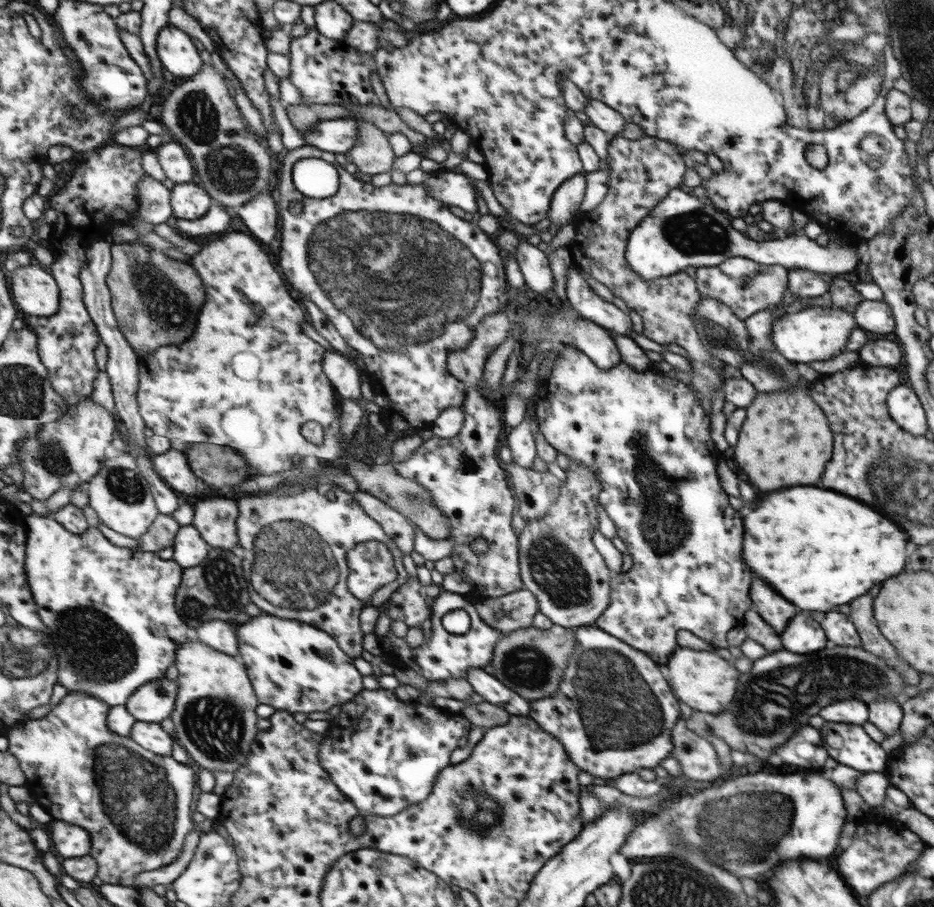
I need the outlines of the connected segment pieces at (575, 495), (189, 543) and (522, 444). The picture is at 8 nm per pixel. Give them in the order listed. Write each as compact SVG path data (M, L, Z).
M570 462L558 498L543 517L527 521L522 530L522 580L537 597L540 612L564 628L591 625L611 603L608 566L593 540L601 490L602 483L588 466Z
M191 524L181 527L174 549L174 559L187 569L202 564L213 546L204 540L198 527Z
M524 418L518 426L512 427L510 434L508 434L507 446L511 450L515 464L522 466L522 468L533 469L537 447L529 421Z

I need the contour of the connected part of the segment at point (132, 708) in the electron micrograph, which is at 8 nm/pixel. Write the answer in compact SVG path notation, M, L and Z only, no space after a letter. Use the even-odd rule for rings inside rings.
M159 678L145 684L127 704L129 711L147 723L163 723L178 706L181 684L179 679Z

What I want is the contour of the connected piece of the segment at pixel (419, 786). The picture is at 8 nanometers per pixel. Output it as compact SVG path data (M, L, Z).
M380 687L363 690L356 699L343 705L340 714L332 720L334 727L324 734L321 761L327 771L338 780L338 786L358 804L360 814L395 816L410 805L423 801L432 792L438 772L451 764L450 755L460 738L464 738L472 724L461 714L446 714L435 706L415 701L401 701L394 690Z

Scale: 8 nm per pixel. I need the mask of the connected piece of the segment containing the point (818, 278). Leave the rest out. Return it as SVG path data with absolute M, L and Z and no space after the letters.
M789 269L789 294L800 300L823 296L829 292L833 277L806 269Z

